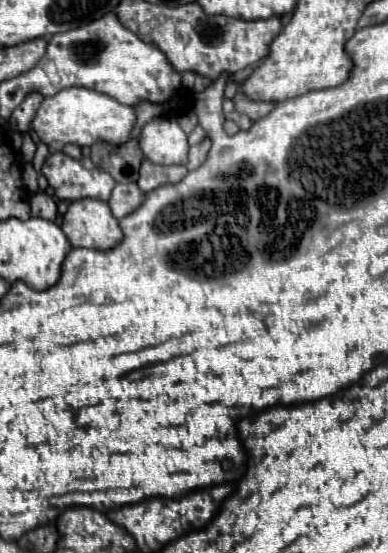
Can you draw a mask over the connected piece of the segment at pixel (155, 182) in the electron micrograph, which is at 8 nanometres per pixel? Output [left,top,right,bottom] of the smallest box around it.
[139,162,187,192]

